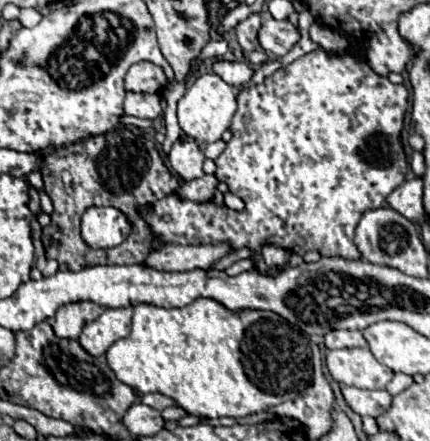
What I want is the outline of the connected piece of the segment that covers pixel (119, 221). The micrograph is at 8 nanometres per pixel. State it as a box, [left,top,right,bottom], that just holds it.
[82,207,128,249]

